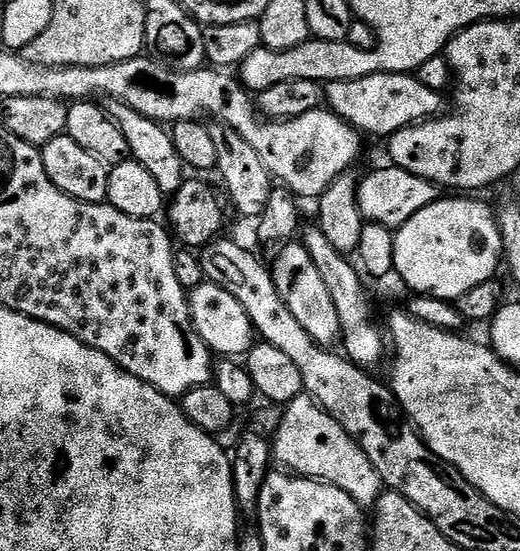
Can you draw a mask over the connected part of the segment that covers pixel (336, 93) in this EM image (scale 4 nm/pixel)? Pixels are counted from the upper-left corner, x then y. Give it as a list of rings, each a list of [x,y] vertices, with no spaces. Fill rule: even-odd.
[[[381,71],[352,81],[328,83],[324,87],[325,106],[366,137],[389,137],[400,129],[441,116],[444,111],[442,99],[439,92],[420,85],[420,81],[413,74],[401,71]]]

